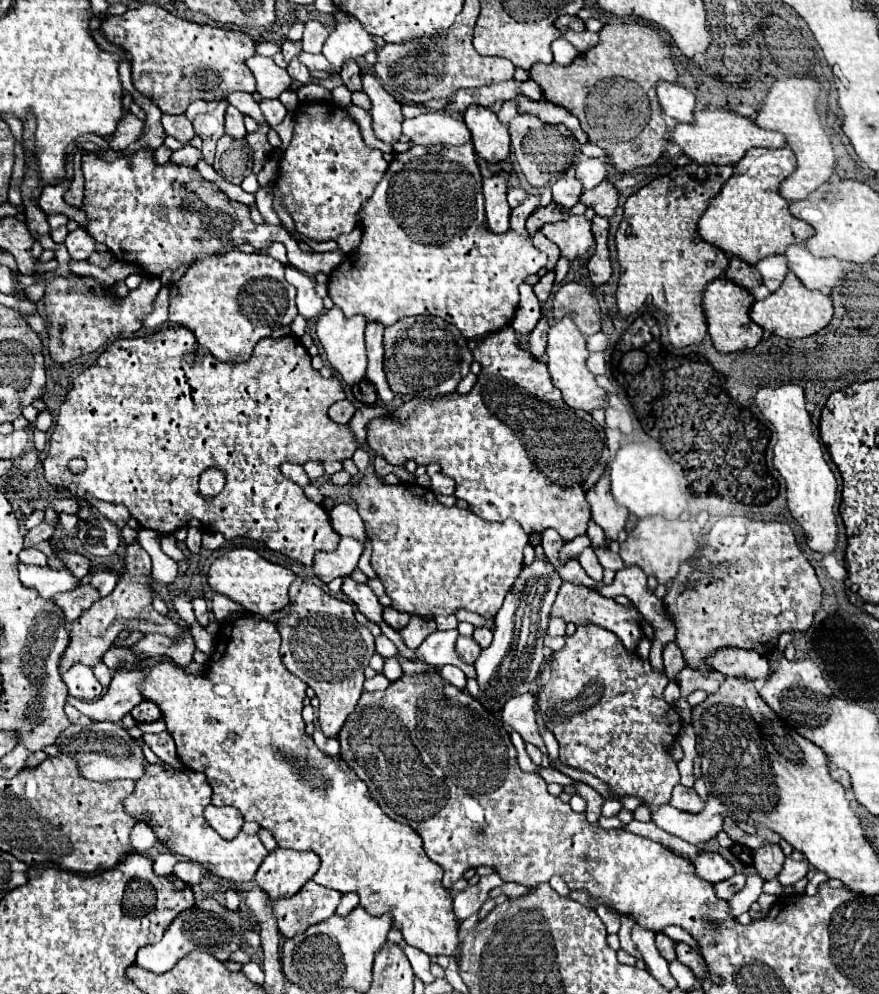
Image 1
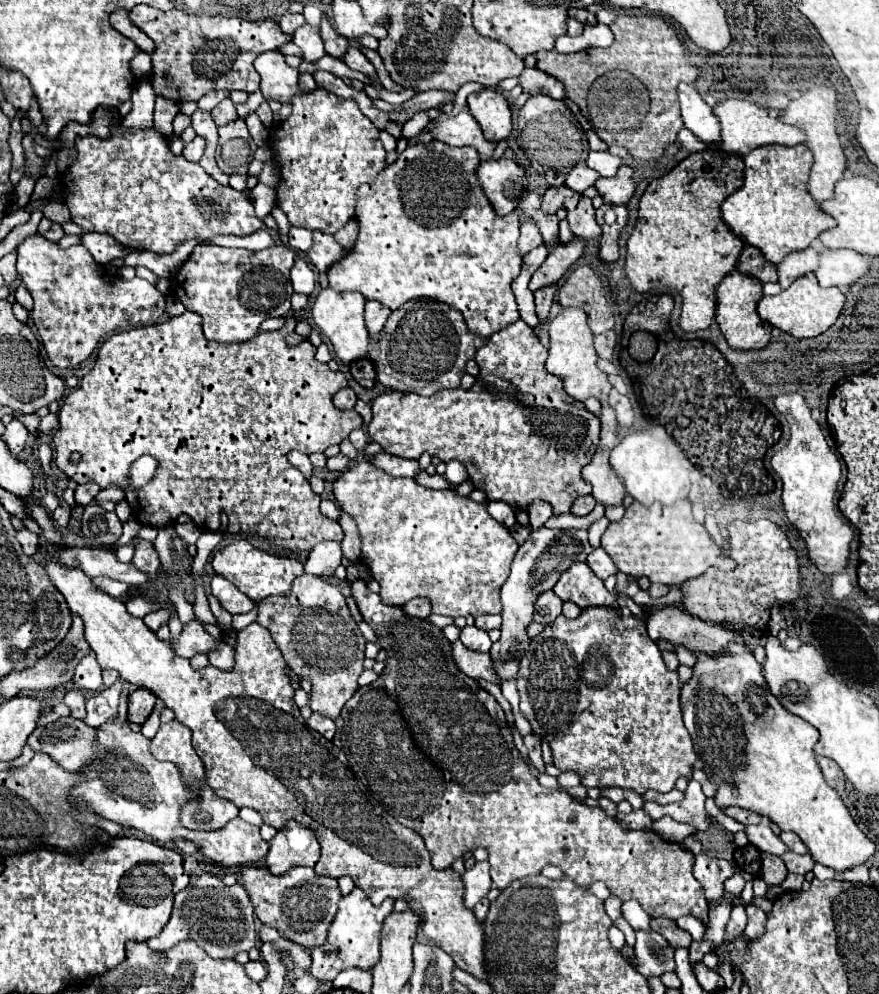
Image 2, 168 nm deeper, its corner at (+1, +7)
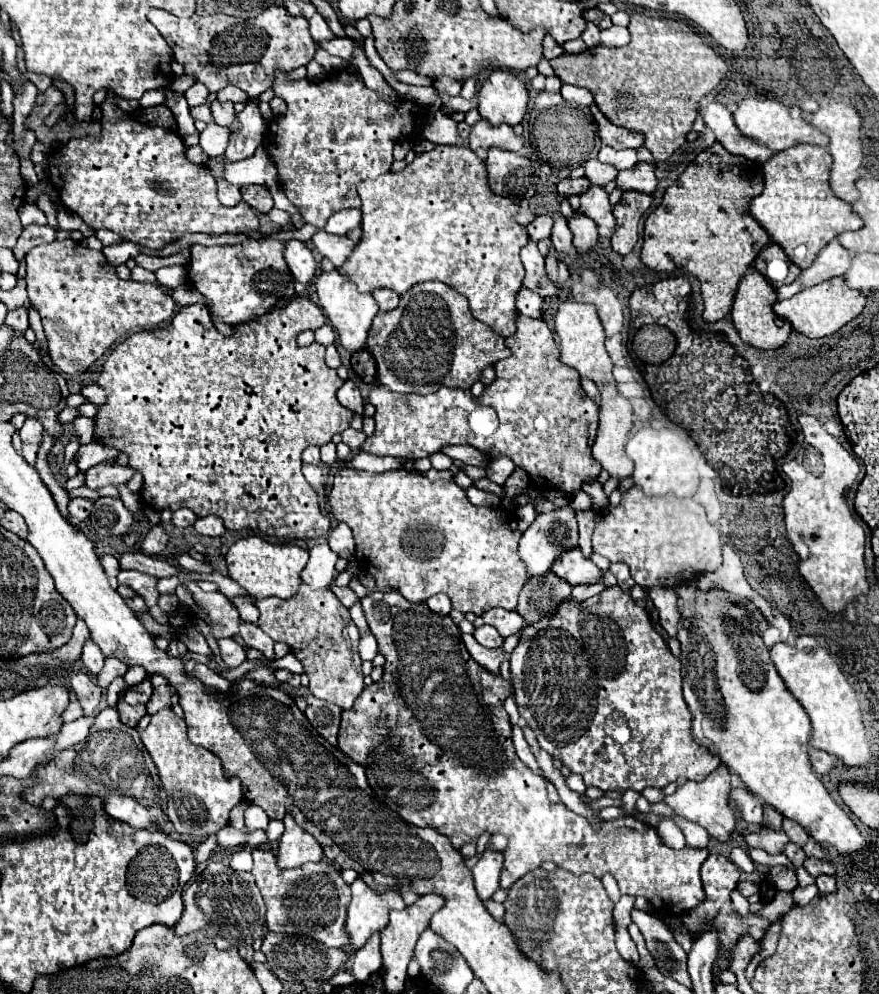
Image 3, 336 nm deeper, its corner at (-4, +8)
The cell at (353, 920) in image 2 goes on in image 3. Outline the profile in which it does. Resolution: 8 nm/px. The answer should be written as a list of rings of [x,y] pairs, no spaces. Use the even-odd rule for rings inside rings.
[[[355,879],[351,885],[353,899],[347,907],[345,933],[349,935],[349,951],[361,949],[373,933],[379,933],[389,923],[391,909],[405,909],[405,903],[397,891],[373,893],[365,881]]]

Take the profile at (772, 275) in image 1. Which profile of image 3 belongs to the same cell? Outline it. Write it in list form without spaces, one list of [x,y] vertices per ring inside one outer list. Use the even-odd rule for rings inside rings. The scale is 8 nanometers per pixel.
[[[833,239],[827,247],[821,249],[821,253],[815,257],[811,267],[801,271],[799,275],[801,287],[813,287],[821,281],[843,275],[845,269],[849,267],[849,261],[851,261],[851,253],[837,239]]]

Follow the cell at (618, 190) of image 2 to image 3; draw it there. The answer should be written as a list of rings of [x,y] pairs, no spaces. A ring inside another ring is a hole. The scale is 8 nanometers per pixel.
[[[637,163],[633,165],[633,169],[619,171],[615,183],[617,189],[621,191],[641,191],[641,193],[653,193],[657,187],[651,163]]]

